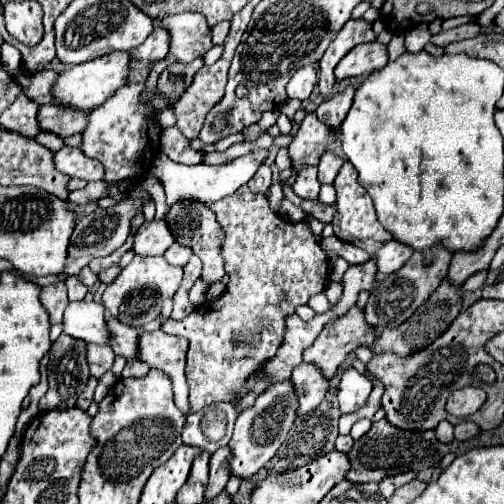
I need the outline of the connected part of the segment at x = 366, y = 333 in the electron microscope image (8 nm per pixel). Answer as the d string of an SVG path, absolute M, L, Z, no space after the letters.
M353 307L345 317L325 325L323 333L315 339L315 345L303 353L305 363L313 363L323 377L331 379L347 353L359 345L373 345L375 329L365 323L363 311Z

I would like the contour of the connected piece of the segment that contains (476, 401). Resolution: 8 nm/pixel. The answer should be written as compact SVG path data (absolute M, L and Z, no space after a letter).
M463 387L447 399L445 409L455 417L469 417L485 403L485 391L481 387Z

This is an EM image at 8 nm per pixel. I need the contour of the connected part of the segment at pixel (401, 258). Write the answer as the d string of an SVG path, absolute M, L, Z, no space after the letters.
M389 241L373 255L373 261L377 265L379 273L395 273L405 265L405 261L411 257L411 249L407 245L401 245L399 241Z

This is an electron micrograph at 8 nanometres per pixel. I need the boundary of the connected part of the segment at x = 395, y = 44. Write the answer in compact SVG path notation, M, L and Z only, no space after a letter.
M393 35L388 45L389 61L396 60L405 51L406 51L406 48L404 46L404 37L395 37L395 35Z

